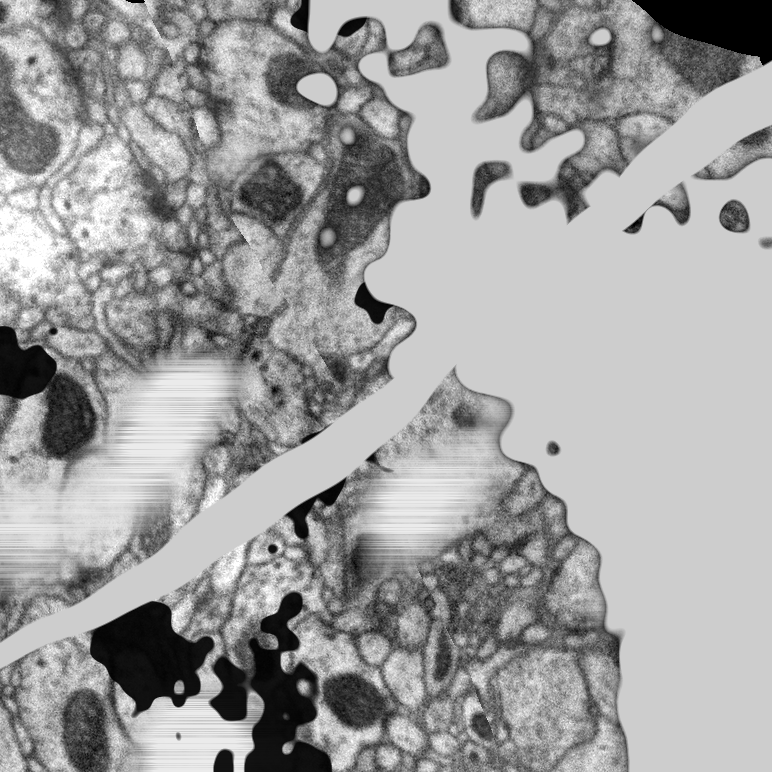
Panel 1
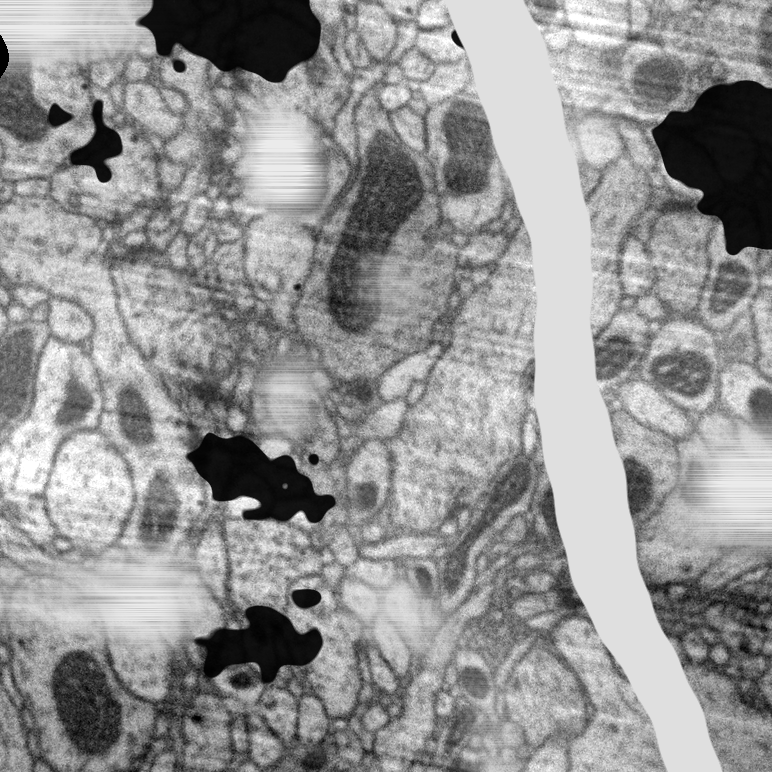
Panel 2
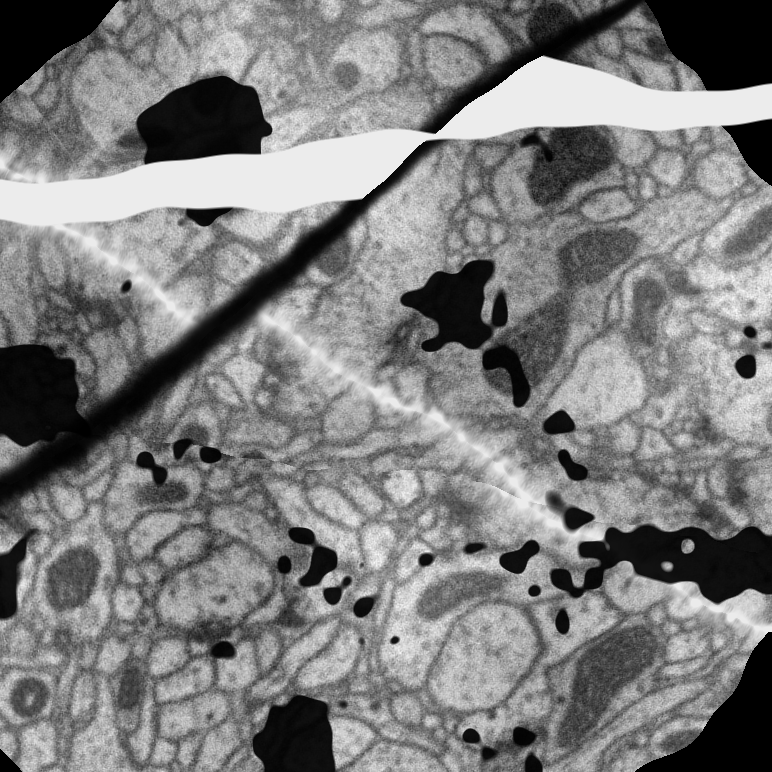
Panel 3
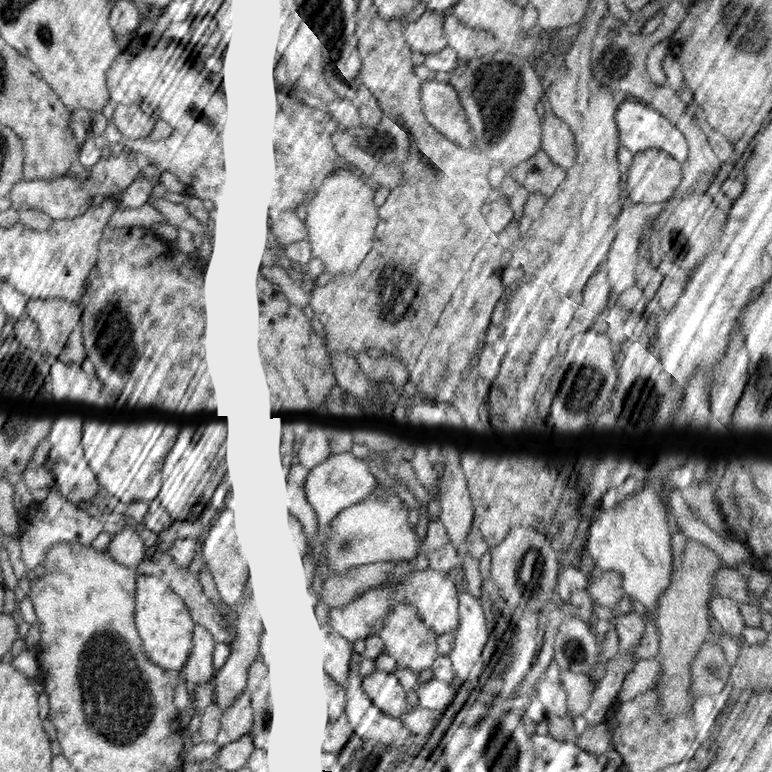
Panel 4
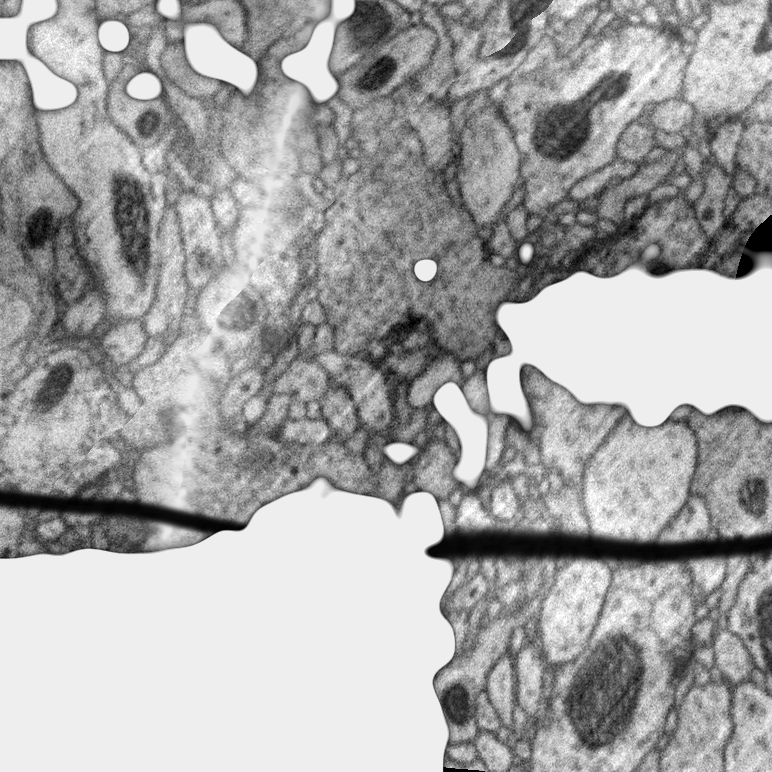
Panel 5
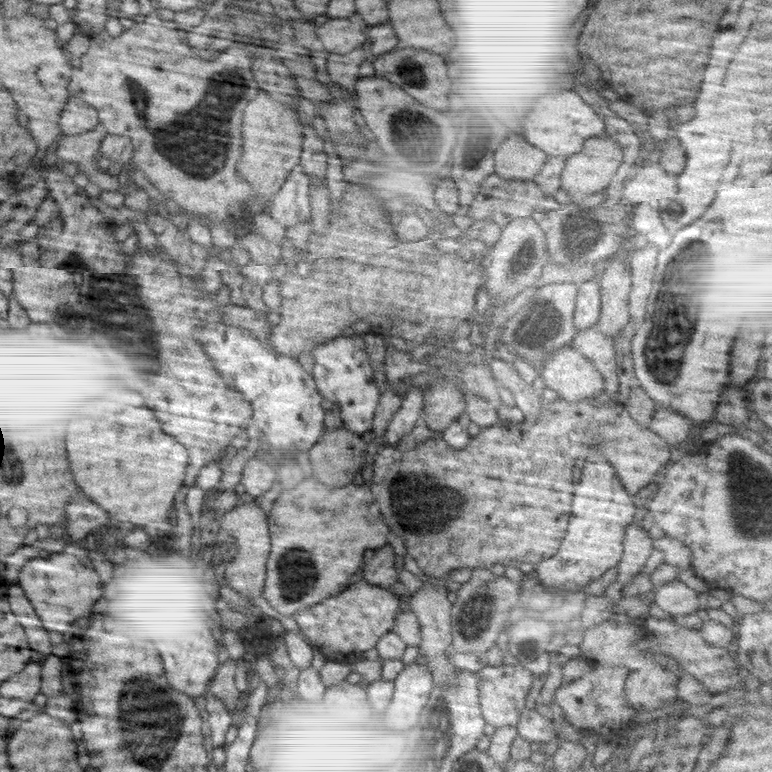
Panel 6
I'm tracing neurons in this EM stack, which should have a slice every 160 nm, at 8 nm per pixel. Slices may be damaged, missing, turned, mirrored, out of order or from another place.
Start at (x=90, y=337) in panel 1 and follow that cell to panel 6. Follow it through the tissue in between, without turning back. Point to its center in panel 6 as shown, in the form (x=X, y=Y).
(x=44, y=286)

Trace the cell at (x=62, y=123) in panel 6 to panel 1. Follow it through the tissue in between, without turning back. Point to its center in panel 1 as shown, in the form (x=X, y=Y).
(x=166, y=150)

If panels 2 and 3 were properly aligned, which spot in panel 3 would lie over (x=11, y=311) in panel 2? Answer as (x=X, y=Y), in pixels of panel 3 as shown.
(x=676, y=629)

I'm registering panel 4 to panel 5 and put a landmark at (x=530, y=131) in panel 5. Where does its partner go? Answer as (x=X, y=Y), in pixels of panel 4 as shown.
(x=313, y=158)

